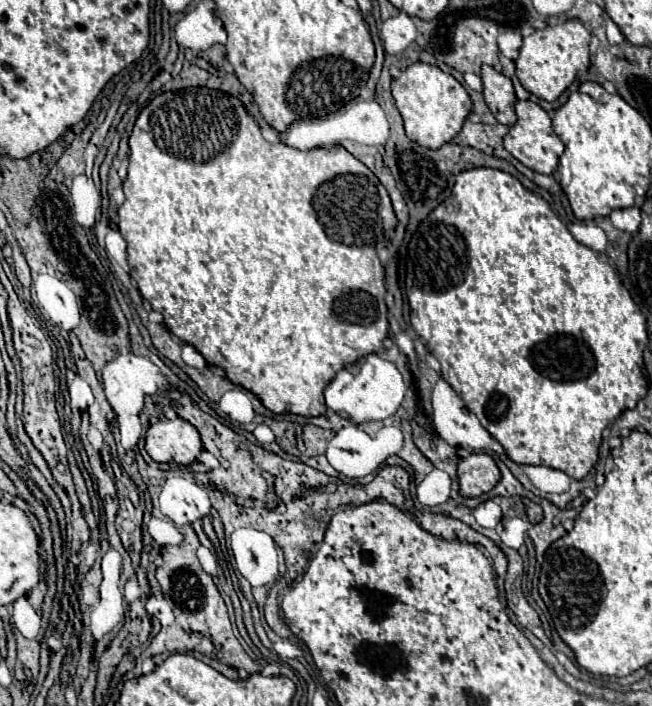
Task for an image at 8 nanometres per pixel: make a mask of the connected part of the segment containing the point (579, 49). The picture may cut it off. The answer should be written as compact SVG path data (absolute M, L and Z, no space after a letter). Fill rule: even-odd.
M569 19L557 25L547 25L543 29L533 31L523 39L523 47L515 61L517 77L521 85L545 101L555 101L577 77L577 71L587 71L591 65L589 53L591 33L583 27L581 21Z

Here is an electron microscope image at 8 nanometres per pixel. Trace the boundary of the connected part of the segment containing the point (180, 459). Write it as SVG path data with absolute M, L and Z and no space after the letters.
M177 417L177 419L161 419L157 423L151 423L147 433L145 433L145 449L159 463L173 461L177 465L189 465L197 459L203 445L201 445L199 431L189 421Z

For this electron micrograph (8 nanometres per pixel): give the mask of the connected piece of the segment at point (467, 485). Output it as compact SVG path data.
M471 453L459 461L459 483L463 497L479 497L489 493L501 479L499 467L487 453Z

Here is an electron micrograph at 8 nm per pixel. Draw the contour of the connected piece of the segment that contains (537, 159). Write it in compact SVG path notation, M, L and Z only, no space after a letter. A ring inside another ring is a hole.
M517 101L515 113L517 113L517 123L503 137L505 149L515 159L519 159L525 167L529 167L529 169L533 169L537 173L543 173L543 175L553 175L553 171L557 169L557 163L559 163L559 155L563 153L563 143L555 135L547 111L543 111L533 101Z

